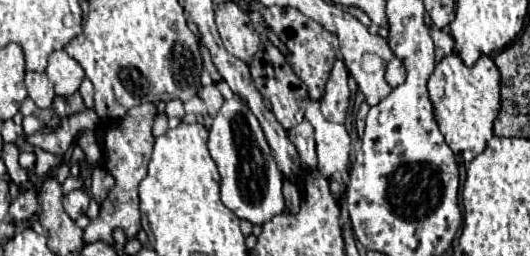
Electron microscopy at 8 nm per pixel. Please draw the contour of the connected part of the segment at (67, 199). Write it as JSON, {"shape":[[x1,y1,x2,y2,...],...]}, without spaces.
{"shape":[[77,189,77,191,71,191,69,195,63,197,63,209,75,221,75,219,79,219,87,211,89,201,91,201,89,195,83,189]]}

